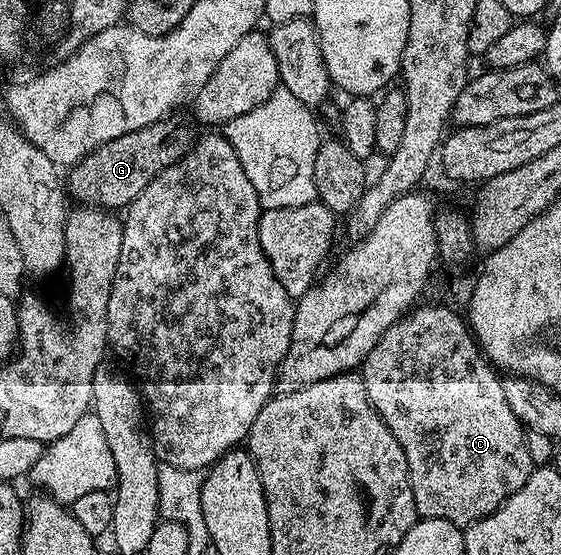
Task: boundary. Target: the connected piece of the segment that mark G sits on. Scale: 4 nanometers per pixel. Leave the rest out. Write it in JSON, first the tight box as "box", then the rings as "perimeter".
{"box":[64,117,196,209],"perimeter":[[[174,117],[161,119],[159,123],[136,129],[100,145],[91,155],[85,155],[79,163],[69,168],[64,183],[68,195],[75,204],[99,209],[125,209],[130,206],[144,189],[164,169],[179,163],[196,142],[196,135],[190,132],[186,123],[177,123]]]}

